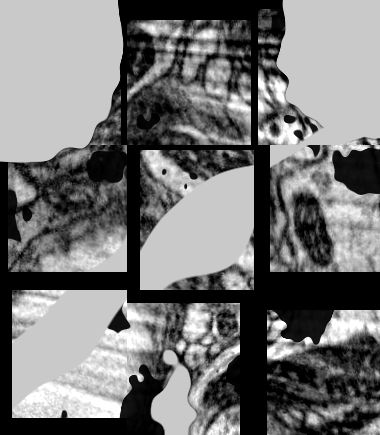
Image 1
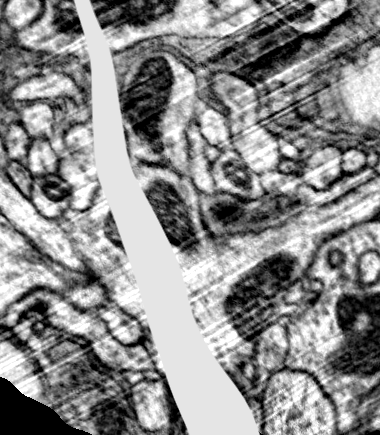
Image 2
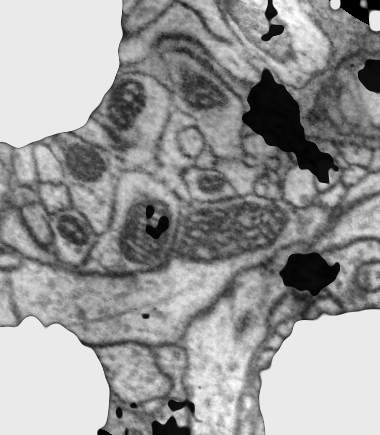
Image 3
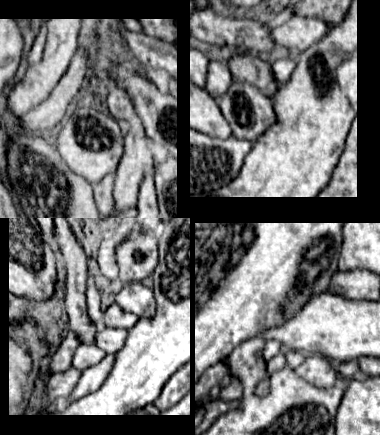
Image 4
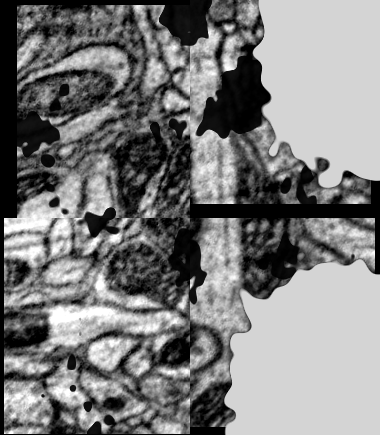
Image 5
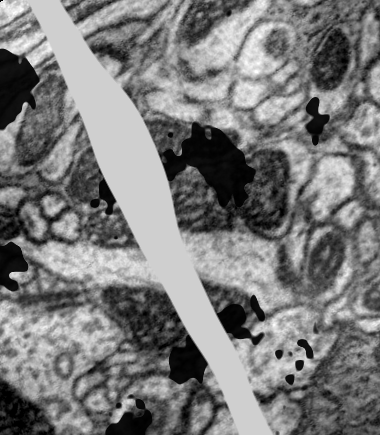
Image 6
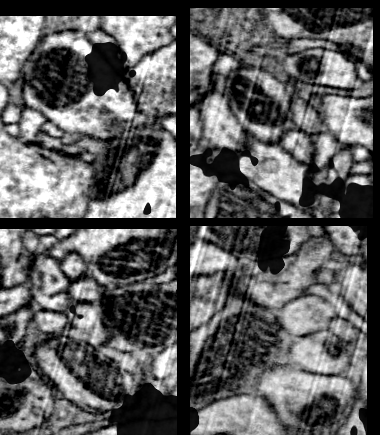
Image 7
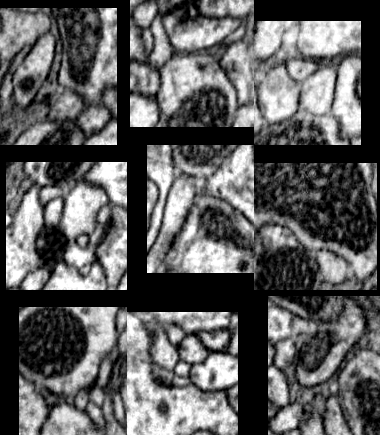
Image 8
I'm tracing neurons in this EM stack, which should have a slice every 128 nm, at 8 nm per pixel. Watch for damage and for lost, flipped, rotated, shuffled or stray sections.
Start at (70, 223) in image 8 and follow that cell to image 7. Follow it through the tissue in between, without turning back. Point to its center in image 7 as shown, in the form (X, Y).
(223, 133)

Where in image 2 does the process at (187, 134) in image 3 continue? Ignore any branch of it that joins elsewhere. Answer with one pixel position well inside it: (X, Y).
(215, 126)

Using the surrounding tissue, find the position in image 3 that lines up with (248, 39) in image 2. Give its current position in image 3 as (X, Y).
(217, 66)

